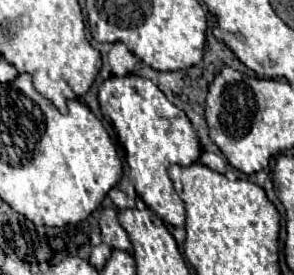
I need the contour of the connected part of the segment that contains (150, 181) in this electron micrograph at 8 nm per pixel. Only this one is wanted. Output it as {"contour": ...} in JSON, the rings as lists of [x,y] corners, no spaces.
{"contour":[[[136,74],[122,78],[112,76],[104,80],[98,92],[98,102],[104,118],[108,116],[108,120],[114,124],[118,138],[126,150],[126,162],[130,166],[130,178],[134,182],[136,194],[166,224],[182,226],[186,218],[184,202],[172,186],[168,166],[190,166],[200,158],[200,142],[186,114],[176,108],[154,82]]]}

